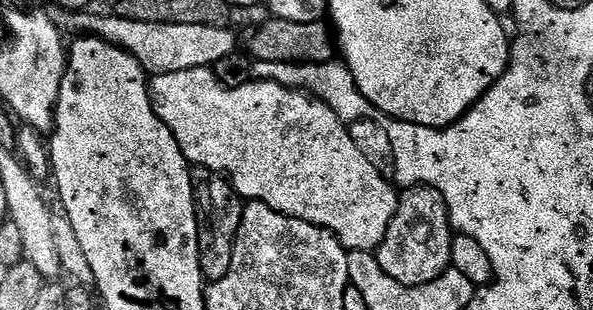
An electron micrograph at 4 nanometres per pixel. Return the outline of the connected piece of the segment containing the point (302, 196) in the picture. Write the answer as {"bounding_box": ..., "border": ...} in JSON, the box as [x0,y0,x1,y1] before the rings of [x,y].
{"bounding_box":[149,68,398,251],"border":[[[212,68],[156,74],[149,82],[149,97],[153,100],[153,106],[161,122],[169,128],[171,135],[175,135],[175,139],[179,143],[183,155],[189,160],[190,166],[210,169],[213,173],[221,174],[246,202],[261,201],[267,207],[274,209],[276,213],[282,213],[295,219],[303,219],[307,223],[331,231],[340,239],[341,246],[347,251],[355,249],[375,251],[383,243],[387,229],[391,227],[391,219],[395,219],[398,190],[391,184],[390,178],[379,175],[379,171],[375,171],[375,167],[371,167],[371,162],[363,156],[363,151],[359,151],[359,147],[355,147],[349,134],[349,125],[342,121],[339,115],[335,115],[335,111],[331,111],[331,107],[327,107],[327,103],[321,98],[311,97],[304,91],[288,89],[279,83],[256,79],[243,87],[228,89],[226,85],[219,83]]]}

